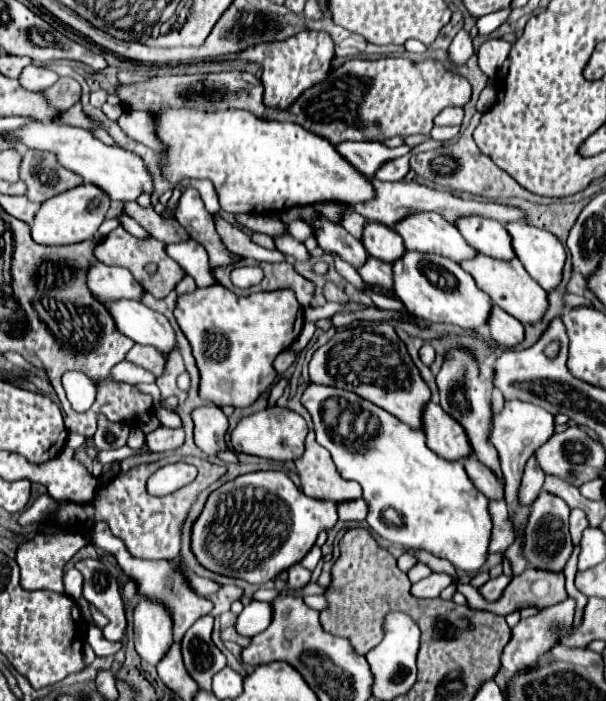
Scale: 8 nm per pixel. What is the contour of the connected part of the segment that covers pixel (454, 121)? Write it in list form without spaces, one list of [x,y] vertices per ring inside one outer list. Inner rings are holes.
[[[445,108],[435,116],[435,126],[461,126],[463,108]]]

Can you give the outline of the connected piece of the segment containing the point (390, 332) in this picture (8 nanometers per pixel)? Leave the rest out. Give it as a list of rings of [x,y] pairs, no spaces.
[[[389,322],[355,326],[337,332],[313,354],[309,362],[309,376],[315,384],[343,388],[371,400],[415,430],[423,428],[423,412],[431,394],[427,384],[421,380],[419,370],[413,370],[413,360]]]

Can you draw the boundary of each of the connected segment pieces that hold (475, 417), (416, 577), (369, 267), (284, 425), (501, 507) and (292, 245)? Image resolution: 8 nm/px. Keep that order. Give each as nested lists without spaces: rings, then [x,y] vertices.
[[[453,350],[449,358],[443,362],[441,372],[437,374],[437,386],[441,394],[441,408],[453,416],[463,428],[467,428],[471,436],[471,444],[477,446],[477,460],[487,464],[495,474],[499,474],[499,462],[497,462],[497,452],[489,442],[489,426],[491,426],[491,404],[489,404],[489,392],[491,392],[491,382],[481,382],[479,380],[479,370],[477,362],[471,358],[469,352],[465,350]]]
[[[417,562],[417,564],[409,570],[409,580],[411,580],[411,582],[419,582],[419,580],[427,578],[427,574],[431,574],[431,572],[433,572],[433,570],[431,570],[427,564]]]
[[[369,258],[369,264],[363,264],[363,268],[359,268],[359,274],[367,284],[377,284],[389,298],[397,300],[397,296],[393,292],[391,264],[383,264],[381,260]]]
[[[265,408],[261,412],[255,412],[247,418],[243,418],[237,428],[231,432],[231,446],[235,452],[253,454],[259,458],[269,458],[277,462],[297,460],[305,452],[305,436],[309,432],[309,426],[303,416],[299,416],[291,408]]]
[[[499,500],[499,502],[489,502],[489,510],[491,510],[491,516],[493,516],[493,534],[491,534],[489,552],[491,552],[491,554],[501,554],[503,574],[507,574],[507,578],[513,578],[511,562],[509,562],[507,556],[505,556],[507,548],[515,542],[513,524],[509,522],[507,506],[503,504],[503,500]]]
[[[283,234],[279,240],[275,240],[275,244],[277,244],[277,250],[283,252],[283,254],[287,254],[287,256],[293,256],[297,252],[297,242],[293,242],[291,236]]]

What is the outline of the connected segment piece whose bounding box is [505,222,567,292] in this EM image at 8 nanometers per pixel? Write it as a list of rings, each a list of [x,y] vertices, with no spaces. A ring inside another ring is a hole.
[[[525,222],[507,224],[505,228],[511,232],[513,248],[527,274],[547,292],[555,290],[563,278],[565,246],[551,232]]]

